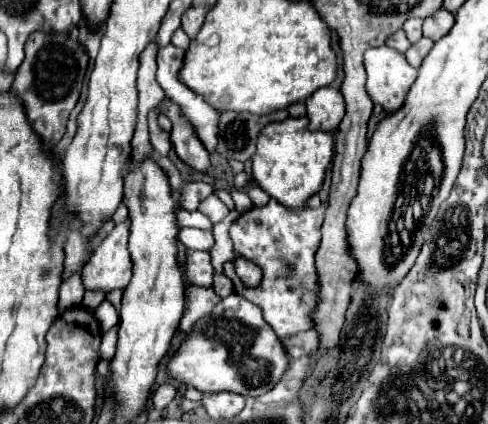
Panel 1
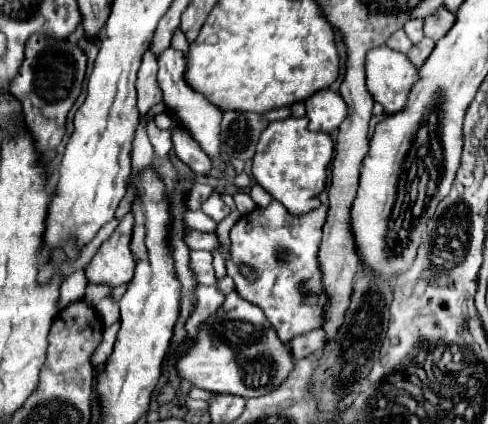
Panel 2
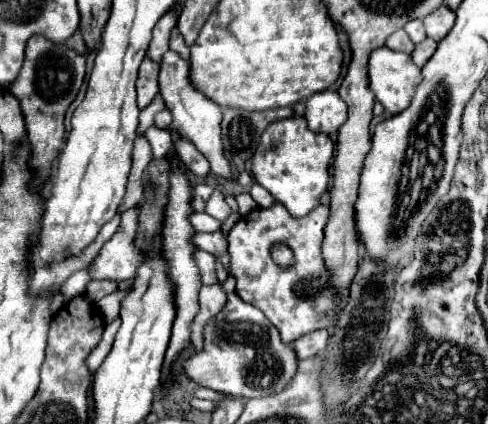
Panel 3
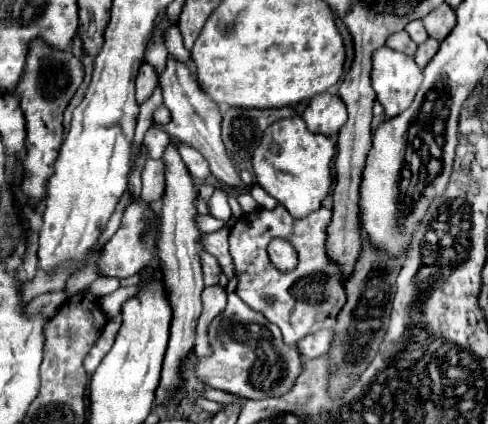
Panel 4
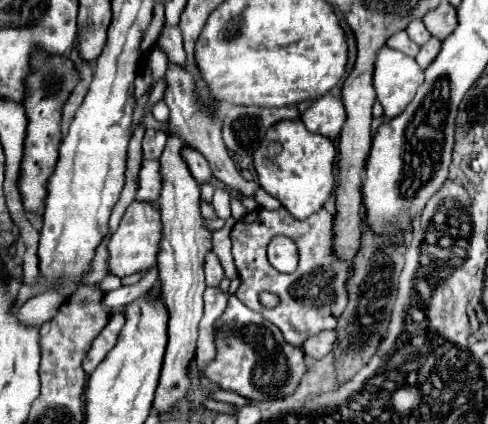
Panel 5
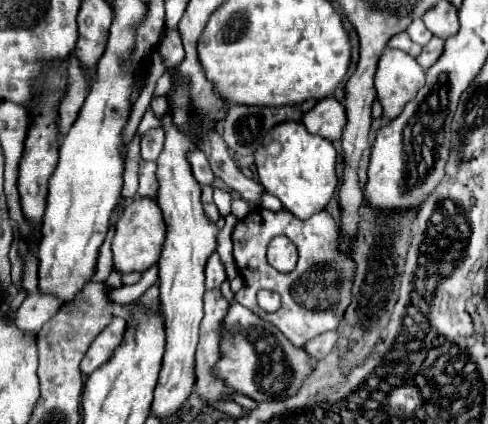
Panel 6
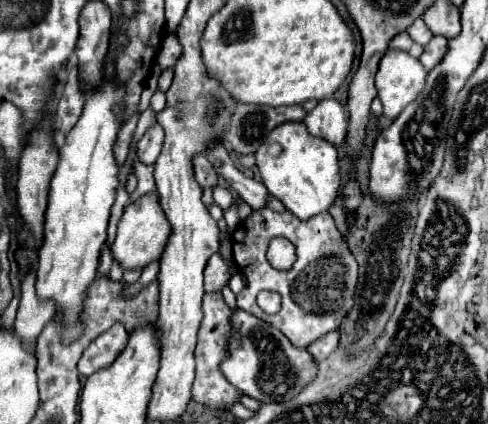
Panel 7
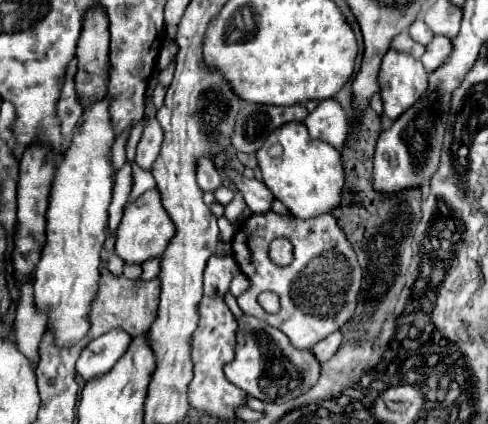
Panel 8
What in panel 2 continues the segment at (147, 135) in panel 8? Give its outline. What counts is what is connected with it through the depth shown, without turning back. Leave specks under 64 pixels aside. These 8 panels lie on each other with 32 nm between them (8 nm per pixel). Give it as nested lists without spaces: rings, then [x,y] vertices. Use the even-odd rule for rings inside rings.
[[[154,118],[148,120],[148,136],[150,136],[150,142],[154,146],[154,152],[158,156],[168,156],[170,148],[172,148],[172,140],[170,140],[170,132],[168,130],[160,130],[156,124],[154,124]]]

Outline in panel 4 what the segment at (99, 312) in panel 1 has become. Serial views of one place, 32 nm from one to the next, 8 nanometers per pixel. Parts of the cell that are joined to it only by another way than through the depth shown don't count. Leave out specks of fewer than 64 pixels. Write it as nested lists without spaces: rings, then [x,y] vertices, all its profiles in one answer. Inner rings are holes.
[[[142,284],[130,286],[130,288],[118,288],[116,292],[112,292],[112,294],[104,296],[104,298],[100,298],[100,300],[98,300],[98,304],[100,304],[102,312],[106,314],[106,318],[108,318],[108,320],[112,320],[112,316],[120,314],[122,302],[124,302],[124,300],[128,300],[128,298],[133,298],[138,293],[138,290],[140,290],[140,286],[142,286]]]

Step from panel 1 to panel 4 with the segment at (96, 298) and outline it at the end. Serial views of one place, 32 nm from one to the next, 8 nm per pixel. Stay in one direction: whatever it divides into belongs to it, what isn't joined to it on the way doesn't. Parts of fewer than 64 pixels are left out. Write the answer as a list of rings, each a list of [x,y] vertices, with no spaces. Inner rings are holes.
[[[102,277],[95,280],[89,290],[99,299],[107,294],[110,294],[120,287],[120,280],[117,278]]]

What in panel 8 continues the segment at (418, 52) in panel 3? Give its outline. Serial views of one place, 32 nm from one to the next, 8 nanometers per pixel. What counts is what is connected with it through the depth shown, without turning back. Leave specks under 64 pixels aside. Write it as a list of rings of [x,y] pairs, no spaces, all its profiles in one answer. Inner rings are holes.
[[[434,36],[432,42],[426,46],[426,52],[422,54],[422,64],[428,72],[434,72],[434,68],[442,66],[442,62],[448,58],[452,52],[452,44],[446,36]]]

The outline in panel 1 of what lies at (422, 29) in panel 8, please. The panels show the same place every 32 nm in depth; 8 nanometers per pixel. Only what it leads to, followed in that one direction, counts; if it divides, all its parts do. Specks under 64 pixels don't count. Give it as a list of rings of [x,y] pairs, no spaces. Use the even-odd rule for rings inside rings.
[[[410,18],[404,22],[404,28],[402,28],[408,36],[408,40],[414,44],[416,40],[422,38],[422,20],[420,18]]]

